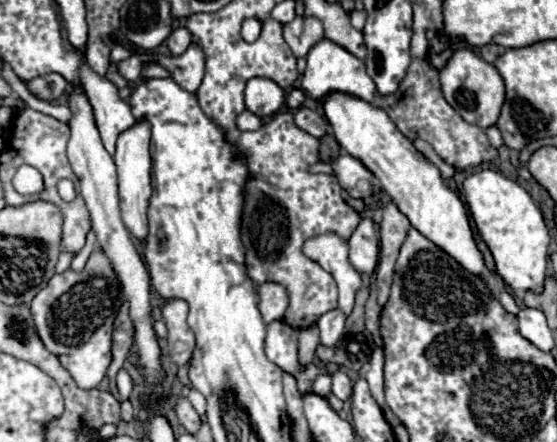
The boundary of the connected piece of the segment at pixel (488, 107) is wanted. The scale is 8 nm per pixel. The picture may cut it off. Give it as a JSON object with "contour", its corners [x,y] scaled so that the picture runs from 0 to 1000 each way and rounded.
{"contour":[[[844,106],[815,115],[804,147],[790,161],[790,188],[797,224],[822,251],[822,260],[865,292],[890,283],[905,233],[905,183],[883,143],[873,143]]]}

